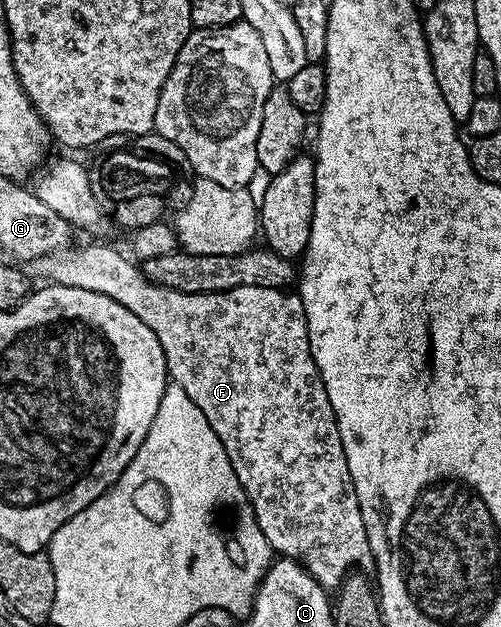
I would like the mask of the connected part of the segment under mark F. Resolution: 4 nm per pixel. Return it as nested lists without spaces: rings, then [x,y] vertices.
[[[82,246],[79,250],[74,249],[58,250],[43,258],[35,258],[32,267],[34,266],[35,272],[47,283],[56,286],[71,286],[72,288],[88,288],[88,292],[100,292],[104,296],[116,300],[116,304],[124,304],[124,308],[128,308],[128,312],[140,316],[140,320],[144,320],[144,324],[148,324],[148,328],[152,328],[152,332],[156,332],[156,336],[160,340],[160,348],[164,348],[166,369],[173,385],[181,388],[182,393],[188,396],[188,400],[192,404],[196,404],[196,408],[200,408],[200,412],[204,412],[208,424],[212,424],[212,432],[216,432],[220,444],[224,444],[224,452],[244,488],[247,500],[252,504],[256,524],[260,528],[263,538],[268,540],[271,551],[275,555],[290,558],[301,564],[328,592],[337,591],[346,575],[355,568],[369,567],[372,559],[368,544],[368,532],[364,528],[364,516],[360,516],[360,500],[356,500],[352,472],[348,472],[348,460],[344,452],[344,444],[340,440],[340,428],[336,424],[336,416],[332,412],[332,404],[328,400],[324,380],[316,368],[316,360],[312,360],[302,297],[296,292],[287,292],[285,289],[272,286],[245,286],[244,288],[225,290],[219,294],[189,294],[167,286],[157,286],[156,283],[148,281],[146,275],[125,253],[122,255],[120,251],[113,250],[110,246]]]

